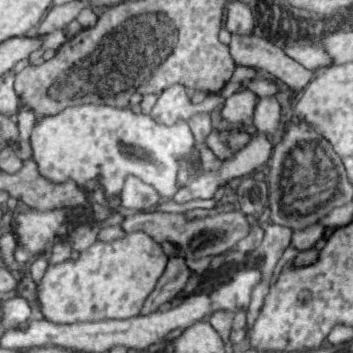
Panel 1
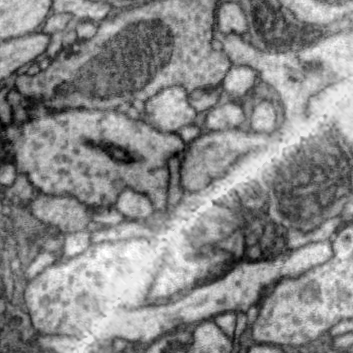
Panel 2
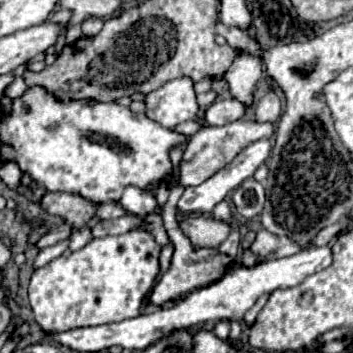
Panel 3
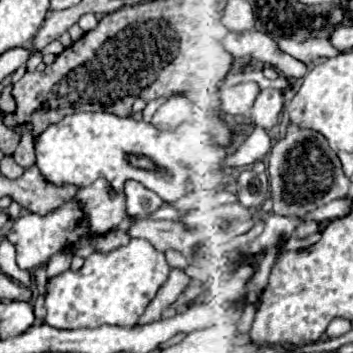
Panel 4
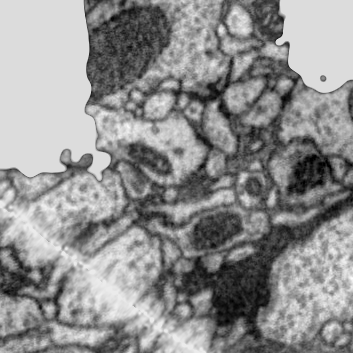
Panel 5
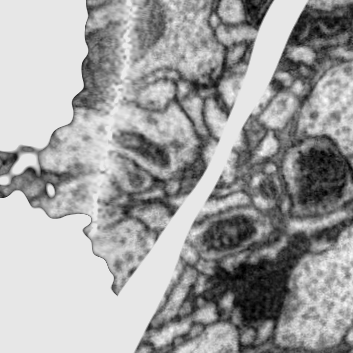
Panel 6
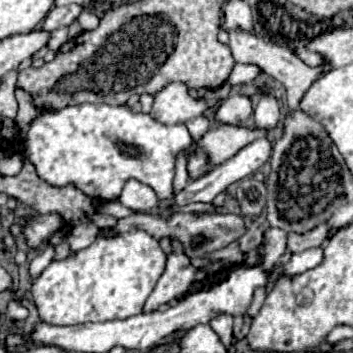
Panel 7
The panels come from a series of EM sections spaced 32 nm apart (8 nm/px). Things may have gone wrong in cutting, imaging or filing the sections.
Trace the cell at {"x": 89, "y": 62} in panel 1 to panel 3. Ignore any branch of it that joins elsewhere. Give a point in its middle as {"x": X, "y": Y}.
{"x": 172, "y": 36}

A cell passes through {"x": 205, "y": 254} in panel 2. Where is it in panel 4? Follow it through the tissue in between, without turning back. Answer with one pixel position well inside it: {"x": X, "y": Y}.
{"x": 174, "y": 290}

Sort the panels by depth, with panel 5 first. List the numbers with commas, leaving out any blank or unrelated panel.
5, 6, 4, 1, 7, 2, 3

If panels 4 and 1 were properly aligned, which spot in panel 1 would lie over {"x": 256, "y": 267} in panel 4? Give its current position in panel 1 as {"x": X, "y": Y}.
{"x": 258, "y": 274}

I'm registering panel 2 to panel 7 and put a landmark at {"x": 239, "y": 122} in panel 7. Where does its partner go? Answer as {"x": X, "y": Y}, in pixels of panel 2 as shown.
{"x": 235, "y": 128}

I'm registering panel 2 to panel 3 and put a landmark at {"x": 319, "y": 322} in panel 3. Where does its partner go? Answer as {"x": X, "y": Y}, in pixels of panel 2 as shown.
{"x": 324, "y": 316}

